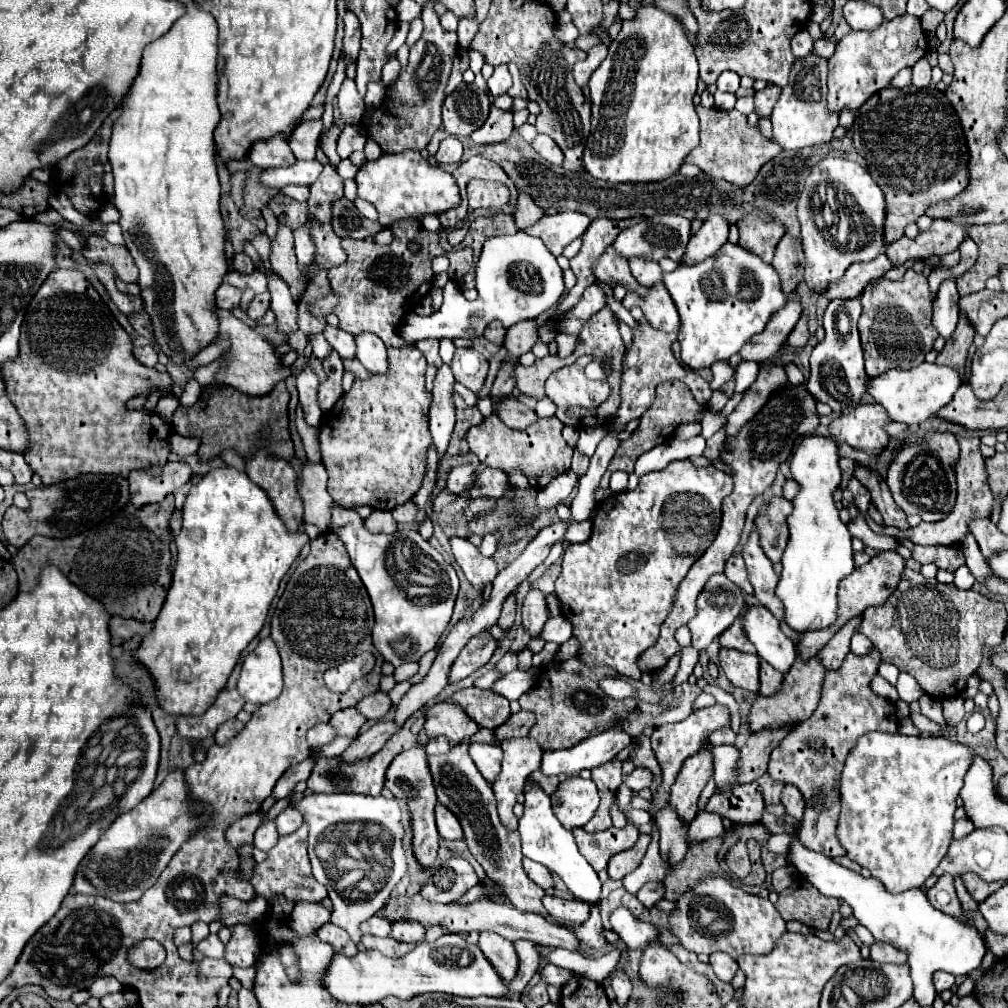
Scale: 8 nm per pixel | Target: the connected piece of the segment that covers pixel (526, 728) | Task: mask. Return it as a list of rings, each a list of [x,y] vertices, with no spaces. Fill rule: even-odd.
[[[519,711],[519,713],[511,715],[501,727],[495,729],[497,741],[509,739],[509,737],[525,737],[525,735],[529,735],[533,723],[535,723],[535,717],[531,711]]]

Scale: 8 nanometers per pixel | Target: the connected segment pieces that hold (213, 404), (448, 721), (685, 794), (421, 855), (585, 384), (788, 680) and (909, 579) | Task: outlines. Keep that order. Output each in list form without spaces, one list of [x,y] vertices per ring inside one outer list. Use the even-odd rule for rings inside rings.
[[[283,381],[261,397],[245,395],[231,385],[207,385],[201,391],[201,401],[197,401],[191,407],[179,405],[171,417],[171,423],[179,435],[195,437],[201,441],[199,447],[201,461],[217,457],[223,449],[229,447],[237,449],[243,457],[249,455],[249,443],[253,443],[253,435],[257,435],[257,431],[265,425],[269,425],[267,439],[269,443],[273,443],[273,451],[277,451],[283,459],[295,457],[295,449],[289,433],[289,417],[287,417],[289,391]],[[201,401],[205,401],[205,407],[201,407]]]
[[[441,703],[427,709],[427,723],[425,733],[435,737],[447,737],[451,745],[459,745],[463,741],[469,741],[479,731],[477,723],[465,715],[459,707],[453,707],[453,703]]]
[[[707,745],[703,751],[699,751],[697,755],[691,755],[675,783],[673,783],[673,795],[669,795],[669,805],[677,809],[679,817],[683,817],[687,823],[691,823],[697,815],[697,799],[703,791],[703,787],[707,785],[707,781],[713,775],[713,753],[711,753],[711,745]]]
[[[415,745],[407,751],[403,751],[401,755],[397,755],[393,759],[393,763],[387,769],[387,779],[385,779],[385,787],[397,797],[403,799],[409,805],[409,811],[413,815],[413,851],[415,857],[419,859],[419,863],[423,867],[429,867],[435,863],[437,857],[437,849],[439,849],[439,833],[435,827],[435,815],[433,815],[433,807],[437,803],[437,795],[435,795],[435,785],[433,785],[433,777],[429,771],[429,763],[427,763],[427,755],[425,755],[425,745]]]
[[[581,357],[573,365],[555,371],[545,385],[547,397],[559,407],[597,407],[609,395],[607,381],[589,381],[583,373],[591,357]]]
[[[813,655],[807,661],[803,657],[797,657],[793,667],[789,669],[789,675],[785,675],[785,679],[783,679],[783,689],[771,697],[759,695],[759,699],[755,701],[751,715],[749,715],[751,729],[759,731],[763,727],[787,725],[787,723],[795,723],[795,721],[803,721],[803,719],[811,717],[811,713],[817,709],[817,703],[821,697],[825,673],[827,673],[827,667],[821,663],[821,659],[817,655]]]
[[[905,567],[897,589],[883,605],[865,609],[863,623],[857,631],[871,639],[871,643],[881,651],[881,659],[885,663],[897,665],[899,671],[905,671],[915,677],[929,697],[943,701],[959,697],[965,691],[967,679],[979,669],[983,657],[1001,645],[1005,625],[1007,611],[1001,601],[989,599],[975,591],[961,591],[953,583],[945,585],[937,579],[927,579],[919,571],[911,571],[909,567]]]

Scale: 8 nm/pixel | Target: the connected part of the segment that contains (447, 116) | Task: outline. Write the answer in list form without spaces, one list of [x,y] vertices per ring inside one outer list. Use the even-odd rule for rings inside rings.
[[[461,83],[443,103],[443,129],[455,137],[471,135],[485,123],[489,107],[485,91],[473,83]]]

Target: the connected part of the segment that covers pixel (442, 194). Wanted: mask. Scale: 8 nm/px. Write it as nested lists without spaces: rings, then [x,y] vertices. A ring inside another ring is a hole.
[[[407,149],[403,153],[383,153],[377,161],[367,161],[359,167],[355,181],[359,197],[377,207],[381,225],[417,217],[421,213],[443,213],[459,203],[455,179],[439,167],[431,167],[417,149]]]

